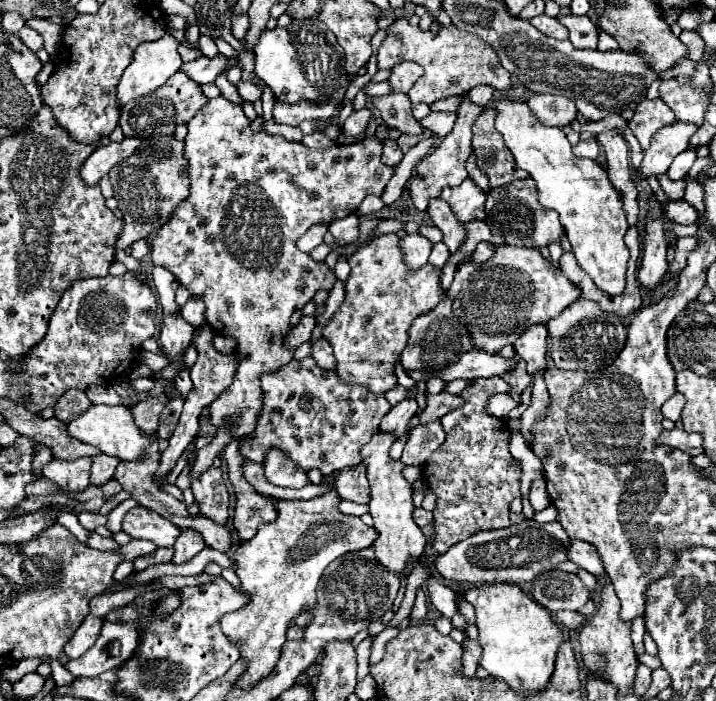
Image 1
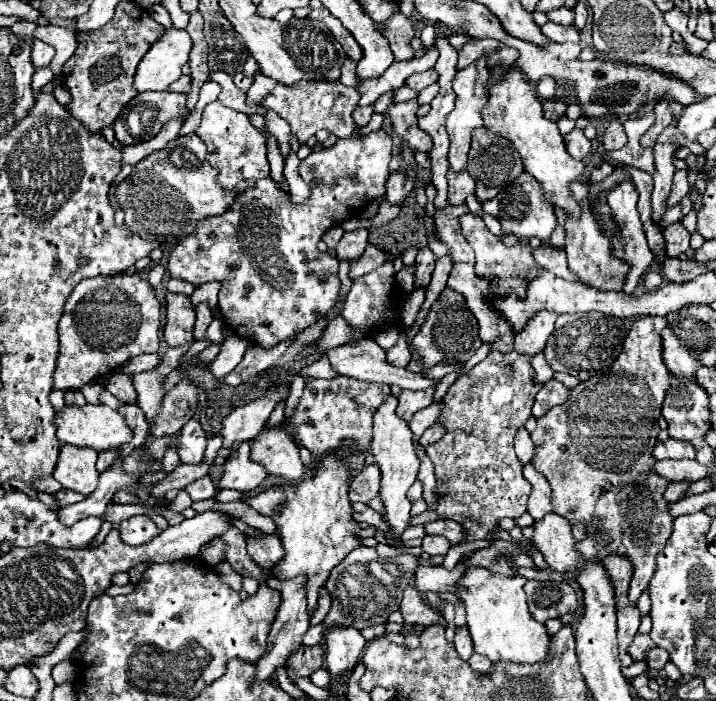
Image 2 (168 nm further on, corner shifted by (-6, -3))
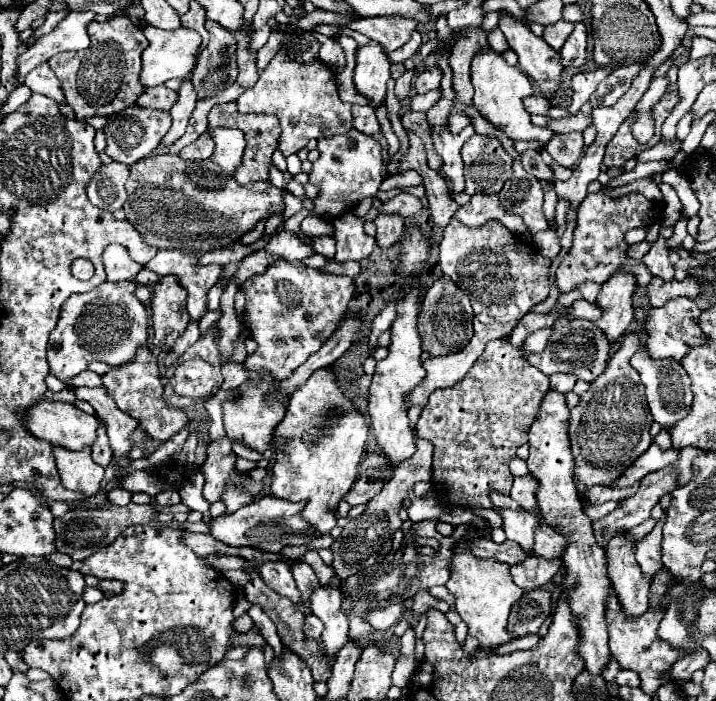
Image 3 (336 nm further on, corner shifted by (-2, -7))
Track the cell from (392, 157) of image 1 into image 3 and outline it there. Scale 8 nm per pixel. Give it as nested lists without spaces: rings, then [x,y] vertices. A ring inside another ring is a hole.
[[[379,215],[375,219],[375,225],[377,225],[375,241],[377,241],[377,247],[381,249],[395,245],[403,233],[403,217],[399,215]]]

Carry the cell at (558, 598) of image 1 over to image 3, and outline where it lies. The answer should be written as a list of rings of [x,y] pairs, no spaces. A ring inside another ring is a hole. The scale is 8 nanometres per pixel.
[[[545,589],[527,591],[515,607],[511,607],[507,631],[515,639],[537,633],[547,615],[551,615],[551,593]]]

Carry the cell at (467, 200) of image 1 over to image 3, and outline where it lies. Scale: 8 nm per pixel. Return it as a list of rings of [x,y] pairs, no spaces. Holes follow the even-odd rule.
[[[439,125],[433,127],[433,143],[437,153],[443,157],[443,167],[441,171],[449,175],[449,179],[453,181],[453,191],[459,193],[465,189],[465,181],[463,181],[463,159],[461,159],[461,147],[463,143],[475,135],[475,127],[467,125],[465,129],[461,129],[459,133],[451,133],[449,125]]]

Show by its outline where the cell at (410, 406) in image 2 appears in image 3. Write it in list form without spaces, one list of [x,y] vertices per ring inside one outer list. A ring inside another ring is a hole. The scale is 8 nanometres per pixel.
[[[457,219],[443,231],[443,239],[439,243],[439,265],[443,275],[447,275],[453,283],[463,289],[473,305],[473,329],[475,335],[469,345],[457,353],[431,357],[423,363],[427,375],[415,391],[409,395],[409,405],[425,405],[429,395],[437,389],[453,387],[459,383],[467,371],[473,367],[475,359],[483,353],[483,347],[491,339],[505,339],[517,325],[517,321],[537,303],[545,301],[551,291],[549,283],[549,267],[551,259],[545,259],[531,243],[519,239],[501,223],[491,221],[481,227],[467,227]]]

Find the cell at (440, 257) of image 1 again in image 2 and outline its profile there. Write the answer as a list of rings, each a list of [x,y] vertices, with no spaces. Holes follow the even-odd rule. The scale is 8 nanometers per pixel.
[[[419,287],[419,289],[415,289],[415,291],[407,297],[407,301],[403,303],[401,323],[399,323],[399,327],[401,327],[401,329],[403,329],[403,327],[411,327],[411,325],[413,325],[413,321],[415,321],[417,313],[419,313],[419,309],[421,309],[423,301],[425,301],[425,291],[427,291],[427,287]]]

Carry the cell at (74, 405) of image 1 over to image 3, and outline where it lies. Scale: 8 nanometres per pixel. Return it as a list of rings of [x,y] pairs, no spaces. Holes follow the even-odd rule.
[[[65,387],[65,389],[59,391],[59,393],[47,391],[47,393],[43,395],[43,399],[47,399],[47,401],[61,401],[61,403],[73,403],[73,401],[75,401],[75,393],[73,393],[73,389]]]

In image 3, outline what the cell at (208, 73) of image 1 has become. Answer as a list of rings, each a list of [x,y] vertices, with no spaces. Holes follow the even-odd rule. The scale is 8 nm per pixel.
[[[165,85],[159,87],[147,87],[135,101],[135,105],[143,107],[143,109],[161,109],[161,111],[169,111],[175,103],[175,91],[167,89]]]

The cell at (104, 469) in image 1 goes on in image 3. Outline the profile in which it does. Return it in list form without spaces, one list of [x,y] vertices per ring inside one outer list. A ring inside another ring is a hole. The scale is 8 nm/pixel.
[[[101,423],[99,429],[97,429],[97,439],[95,439],[95,443],[93,443],[91,449],[93,449],[91,457],[93,457],[93,461],[95,461],[97,465],[107,467],[107,465],[111,463],[111,459],[113,459],[113,451],[111,451],[111,447],[109,447],[107,429],[103,427],[103,423]]]

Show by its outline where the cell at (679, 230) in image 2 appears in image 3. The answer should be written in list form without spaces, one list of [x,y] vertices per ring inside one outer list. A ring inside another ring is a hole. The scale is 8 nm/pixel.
[[[659,237],[657,243],[651,247],[651,251],[641,259],[641,263],[649,269],[649,273],[653,277],[661,277],[663,281],[671,281],[673,279],[673,265],[669,263],[669,249],[665,245],[665,239]]]

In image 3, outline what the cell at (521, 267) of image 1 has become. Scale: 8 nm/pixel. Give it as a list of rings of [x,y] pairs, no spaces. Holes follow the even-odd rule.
[[[581,299],[579,303],[575,303],[575,307],[571,307],[571,311],[567,311],[567,313],[573,313],[575,317],[589,319],[589,321],[599,319],[599,307],[593,305],[593,303],[587,303],[585,299]]]

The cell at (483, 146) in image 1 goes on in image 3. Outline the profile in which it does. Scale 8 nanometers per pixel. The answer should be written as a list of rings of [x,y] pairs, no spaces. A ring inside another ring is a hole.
[[[473,135],[463,145],[465,161],[465,193],[489,193],[501,191],[503,183],[511,175],[511,155],[495,137]]]

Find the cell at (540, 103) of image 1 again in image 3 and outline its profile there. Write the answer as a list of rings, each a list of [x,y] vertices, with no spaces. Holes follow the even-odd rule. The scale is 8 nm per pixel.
[[[529,95],[529,97],[525,97],[523,99],[523,105],[525,105],[525,109],[533,115],[533,113],[539,113],[539,115],[545,115],[549,109],[551,109],[551,103],[545,99],[545,97],[541,97],[541,95]]]

